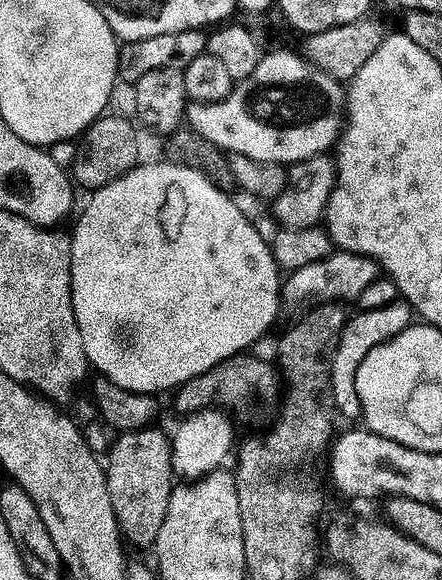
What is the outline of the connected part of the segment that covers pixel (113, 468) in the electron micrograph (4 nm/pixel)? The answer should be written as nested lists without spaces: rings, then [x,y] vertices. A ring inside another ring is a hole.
[[[150,426],[118,435],[107,453],[105,481],[109,487],[109,501],[121,534],[137,548],[152,549],[156,545],[175,489],[171,440],[159,429]]]

